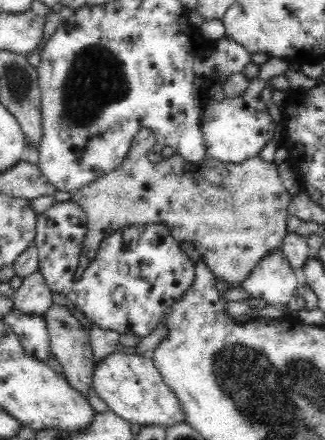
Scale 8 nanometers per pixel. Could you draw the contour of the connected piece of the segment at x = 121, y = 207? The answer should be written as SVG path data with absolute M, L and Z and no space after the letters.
M141 127L131 140L128 156L119 169L70 193L69 201L83 209L88 221L81 261L85 263L92 260L101 241L119 229L131 225L165 225L179 244L187 242L196 249L216 278L233 286L241 285L265 256L282 247L288 233L287 220L291 215L289 208L292 197L281 181L277 165L264 161L260 156L249 157L237 164L222 163L211 157L190 163L172 152L165 154L159 162L151 162L147 152L155 142L155 133L147 127Z

